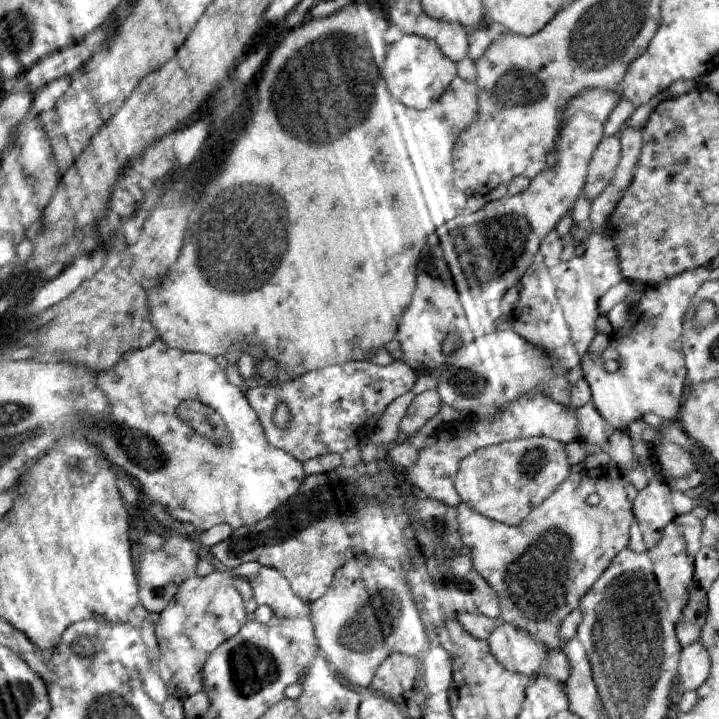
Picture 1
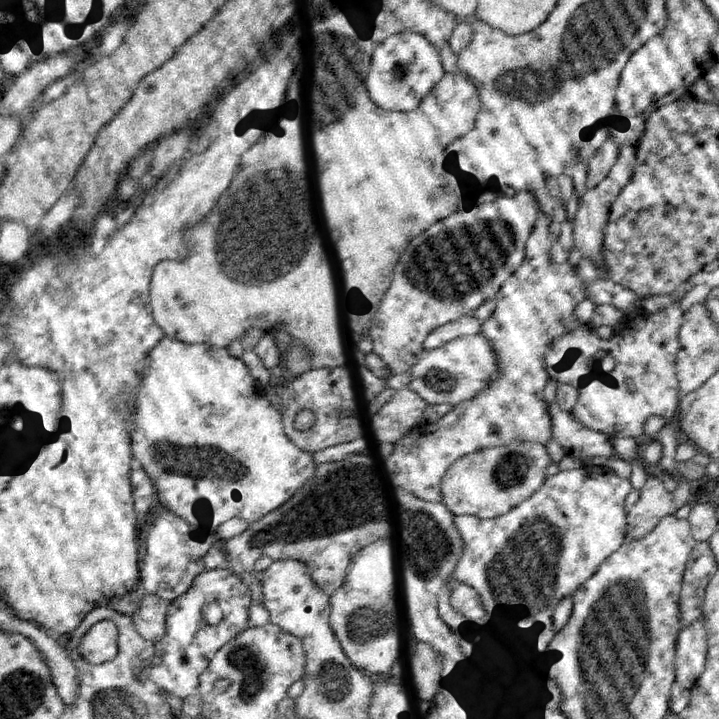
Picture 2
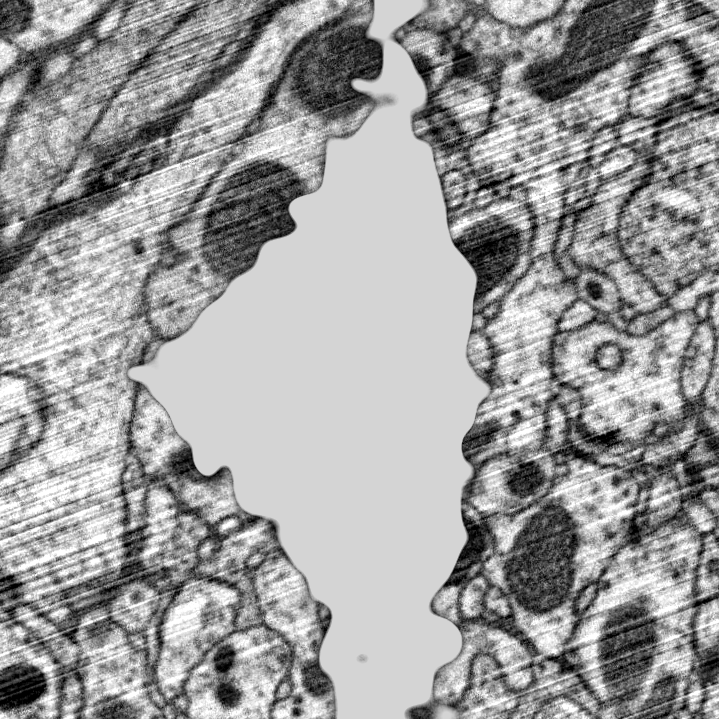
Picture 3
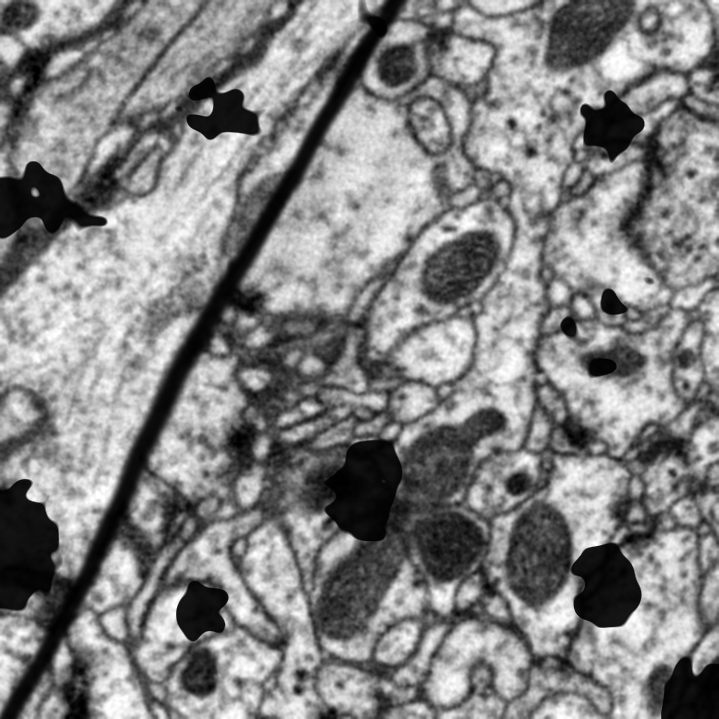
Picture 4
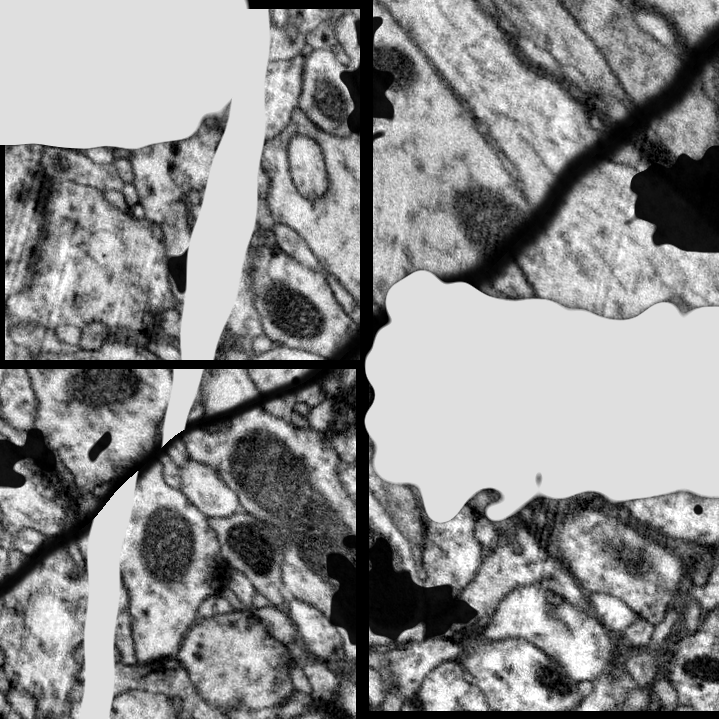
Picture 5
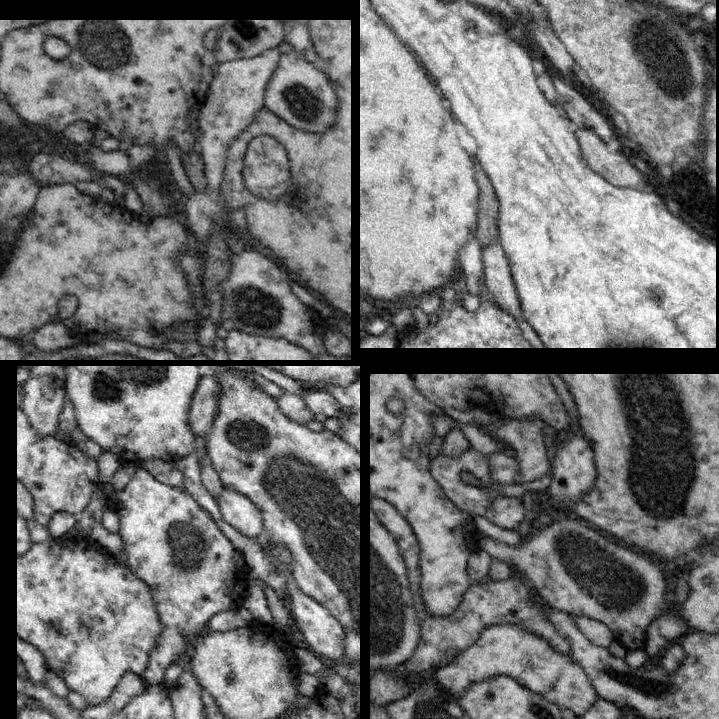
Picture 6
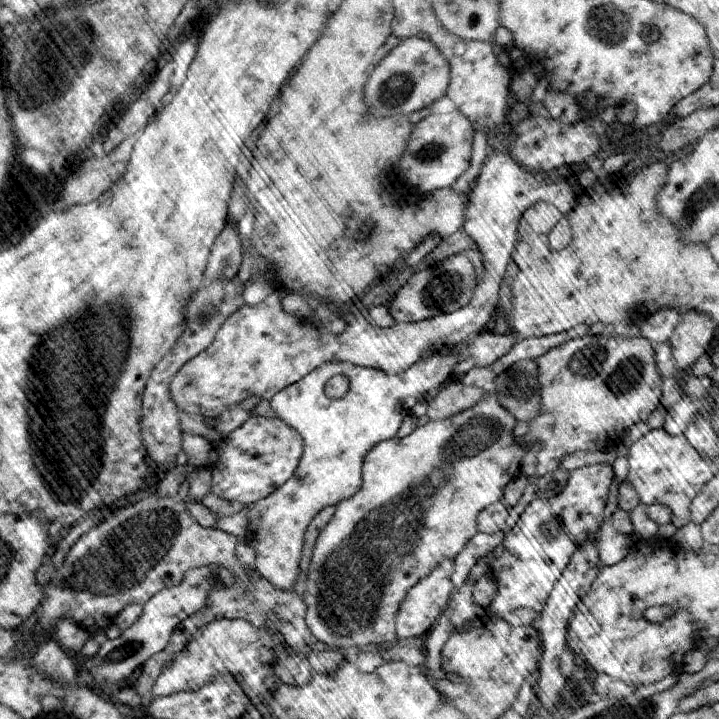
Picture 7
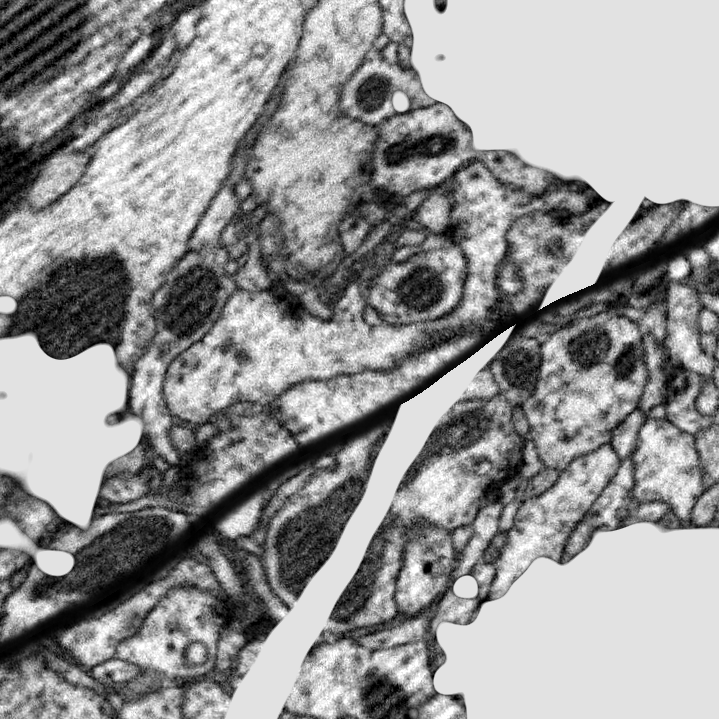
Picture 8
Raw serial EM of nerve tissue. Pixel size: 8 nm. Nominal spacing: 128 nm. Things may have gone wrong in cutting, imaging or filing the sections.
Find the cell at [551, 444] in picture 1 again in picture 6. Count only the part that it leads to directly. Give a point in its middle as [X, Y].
[237, 512]

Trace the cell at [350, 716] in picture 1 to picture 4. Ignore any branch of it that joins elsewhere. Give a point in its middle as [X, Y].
[270, 571]

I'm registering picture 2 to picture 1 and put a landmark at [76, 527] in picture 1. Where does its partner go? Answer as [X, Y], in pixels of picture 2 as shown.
[82, 526]

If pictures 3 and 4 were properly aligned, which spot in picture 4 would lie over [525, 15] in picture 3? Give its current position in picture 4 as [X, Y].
[507, 5]

